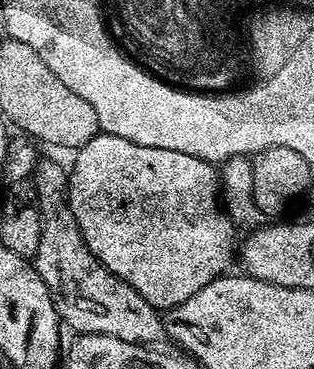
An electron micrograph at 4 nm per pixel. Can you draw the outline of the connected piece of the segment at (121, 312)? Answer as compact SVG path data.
M41 159L34 173L34 191L36 193L36 208L40 211L40 241L34 257L36 273L46 282L53 300L56 302L56 312L61 321L73 328L73 333L106 334L114 338L122 338L122 342L131 344L155 345L156 340L164 340L164 322L161 313L152 307L146 298L142 298L122 278L118 278L105 264L92 253L90 246L82 238L82 230L78 230L78 222L67 206L69 169L64 168L56 160Z

